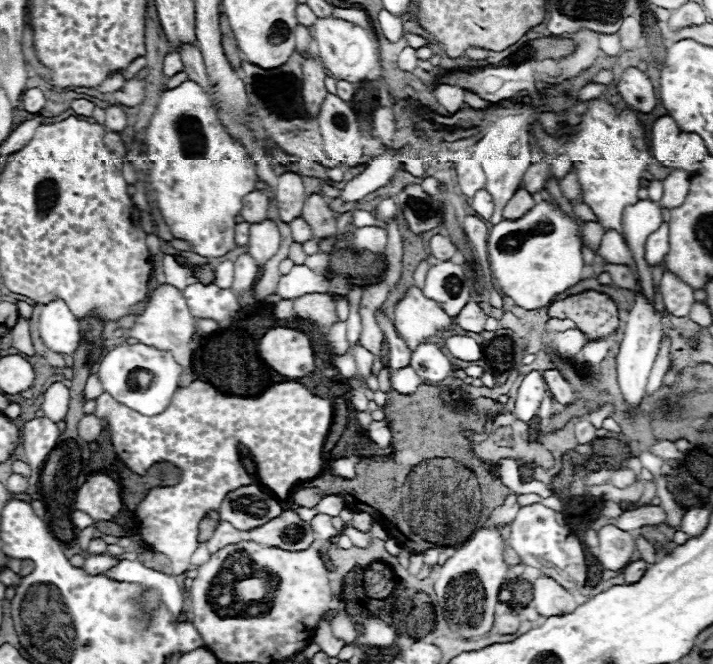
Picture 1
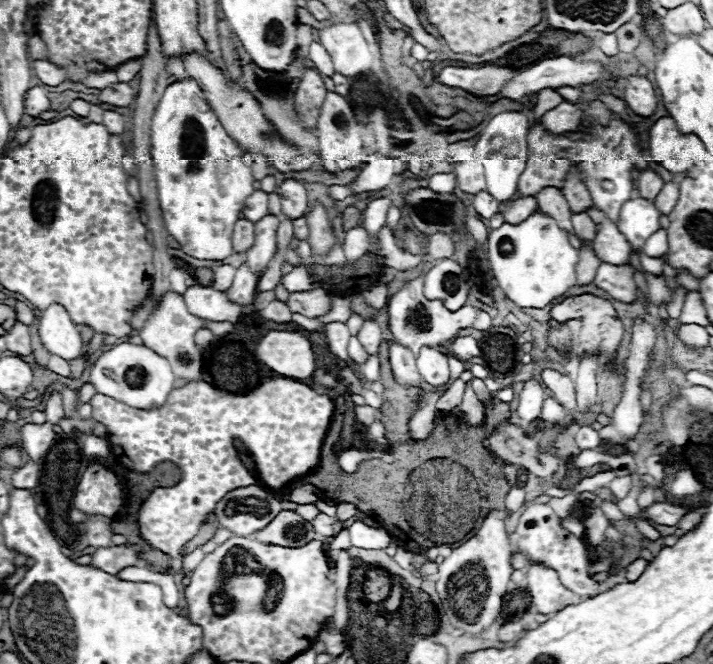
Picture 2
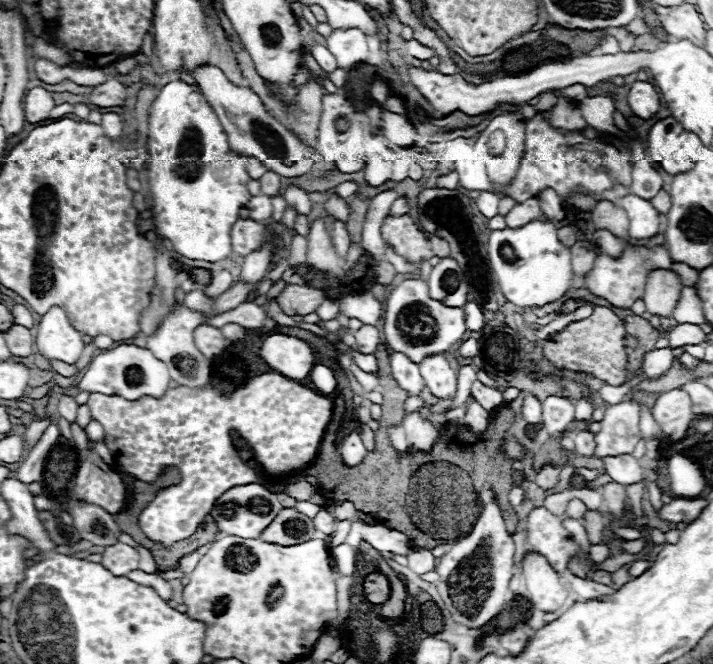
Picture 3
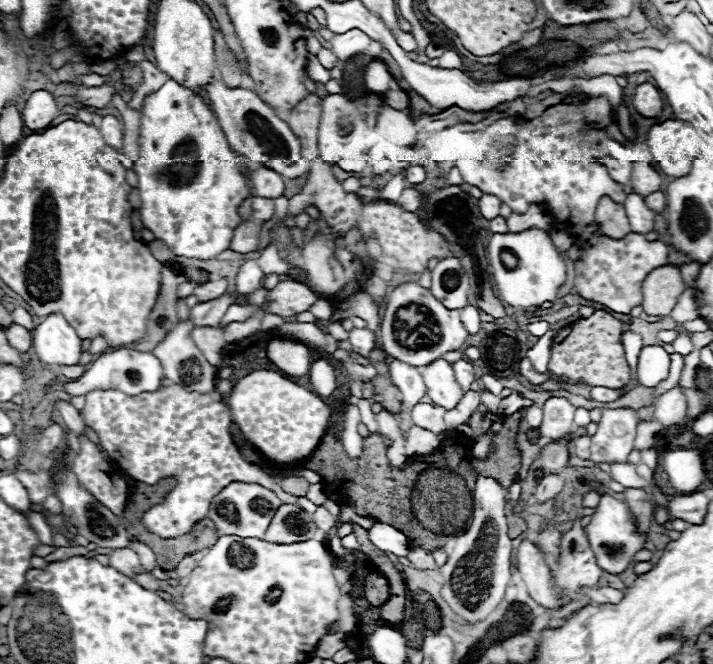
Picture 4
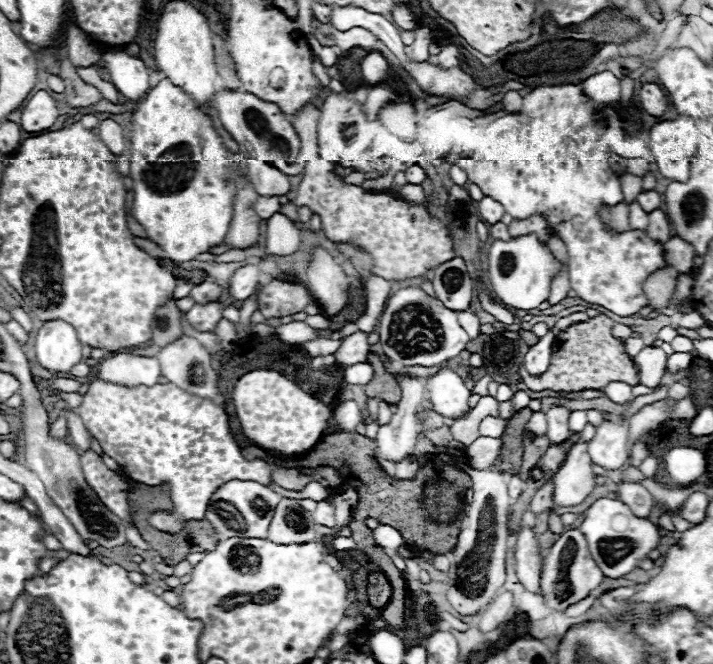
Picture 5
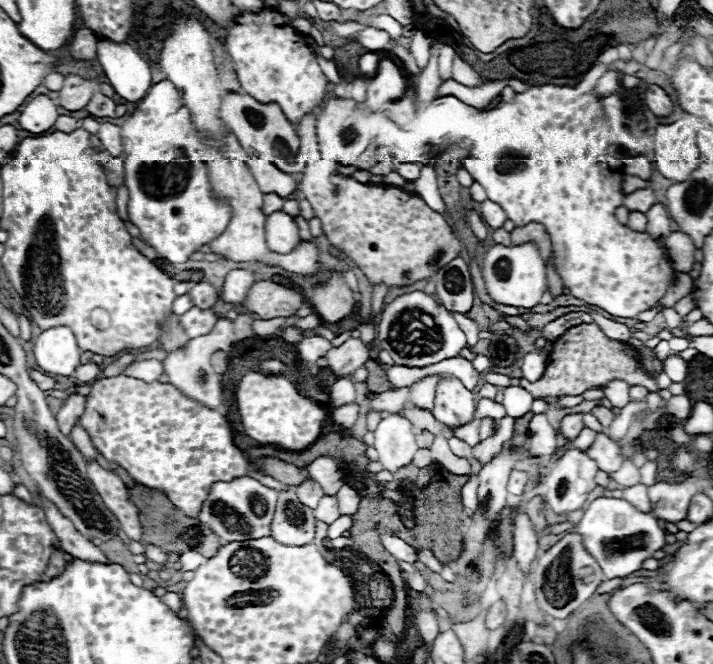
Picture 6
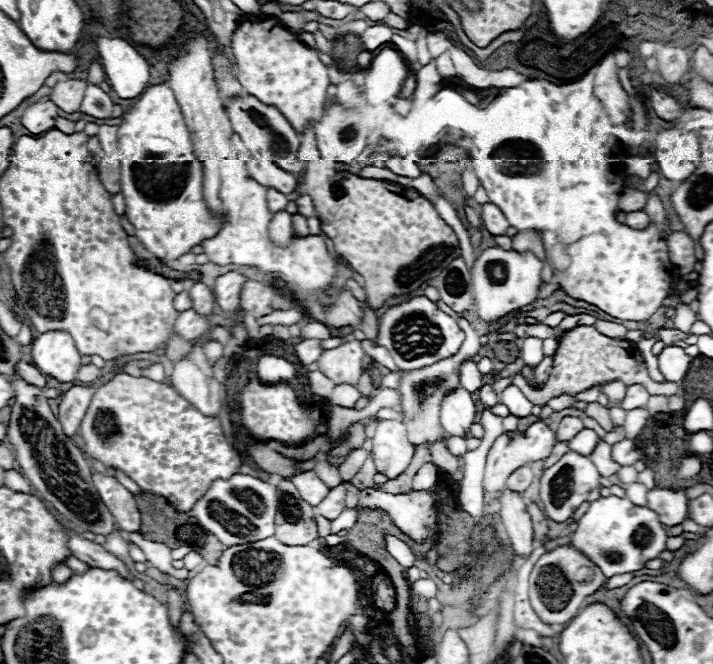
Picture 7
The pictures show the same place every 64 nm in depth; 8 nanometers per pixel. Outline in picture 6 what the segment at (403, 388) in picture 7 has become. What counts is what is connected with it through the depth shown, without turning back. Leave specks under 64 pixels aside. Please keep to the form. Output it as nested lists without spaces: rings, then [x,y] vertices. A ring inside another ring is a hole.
[[[451,312],[452,316],[454,316],[456,322],[460,324],[460,328],[464,330],[464,334],[466,334],[466,338],[468,338],[468,346],[474,346],[476,342],[478,342],[478,332],[480,332],[480,328],[478,328],[478,324],[472,320],[472,318],[468,318],[466,314]],[[432,376],[432,378],[424,378],[418,380],[412,388],[410,388],[410,400],[414,406],[432,410],[434,408],[434,396],[436,396],[436,384],[438,384],[440,376]]]

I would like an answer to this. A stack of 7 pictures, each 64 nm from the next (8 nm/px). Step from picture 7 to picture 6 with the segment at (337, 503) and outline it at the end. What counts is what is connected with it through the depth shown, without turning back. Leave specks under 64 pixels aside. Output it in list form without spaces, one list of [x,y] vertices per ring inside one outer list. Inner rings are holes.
[[[322,496],[318,508],[314,510],[314,516],[316,516],[316,520],[320,520],[320,522],[332,524],[332,522],[338,518],[336,498],[334,498],[334,496]]]

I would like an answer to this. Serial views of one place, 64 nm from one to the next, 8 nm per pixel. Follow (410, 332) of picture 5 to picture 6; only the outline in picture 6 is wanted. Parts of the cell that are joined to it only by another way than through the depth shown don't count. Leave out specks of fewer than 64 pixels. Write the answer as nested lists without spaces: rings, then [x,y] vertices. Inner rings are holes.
[[[414,290],[400,294],[382,310],[378,322],[378,346],[392,356],[394,364],[422,368],[456,358],[460,350],[466,348],[466,334],[444,306],[440,306],[432,296]]]

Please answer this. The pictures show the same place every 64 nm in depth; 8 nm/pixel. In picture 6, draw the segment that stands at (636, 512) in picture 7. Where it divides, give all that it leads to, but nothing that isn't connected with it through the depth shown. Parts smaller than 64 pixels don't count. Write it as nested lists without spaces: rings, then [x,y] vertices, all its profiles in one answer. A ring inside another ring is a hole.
[[[606,496],[596,498],[586,506],[576,532],[582,534],[586,550],[600,564],[606,578],[624,578],[640,570],[642,562],[646,558],[652,558],[652,554],[666,544],[666,532],[652,514],[642,514],[630,502]]]

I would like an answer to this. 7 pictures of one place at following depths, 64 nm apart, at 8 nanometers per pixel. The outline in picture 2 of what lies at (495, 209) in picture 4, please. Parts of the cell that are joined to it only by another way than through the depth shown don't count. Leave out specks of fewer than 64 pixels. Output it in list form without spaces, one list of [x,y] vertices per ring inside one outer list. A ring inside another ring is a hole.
[[[478,192],[476,196],[474,196],[474,208],[476,208],[476,212],[482,216],[482,218],[492,218],[496,212],[498,212],[498,202],[488,194],[488,192]]]

